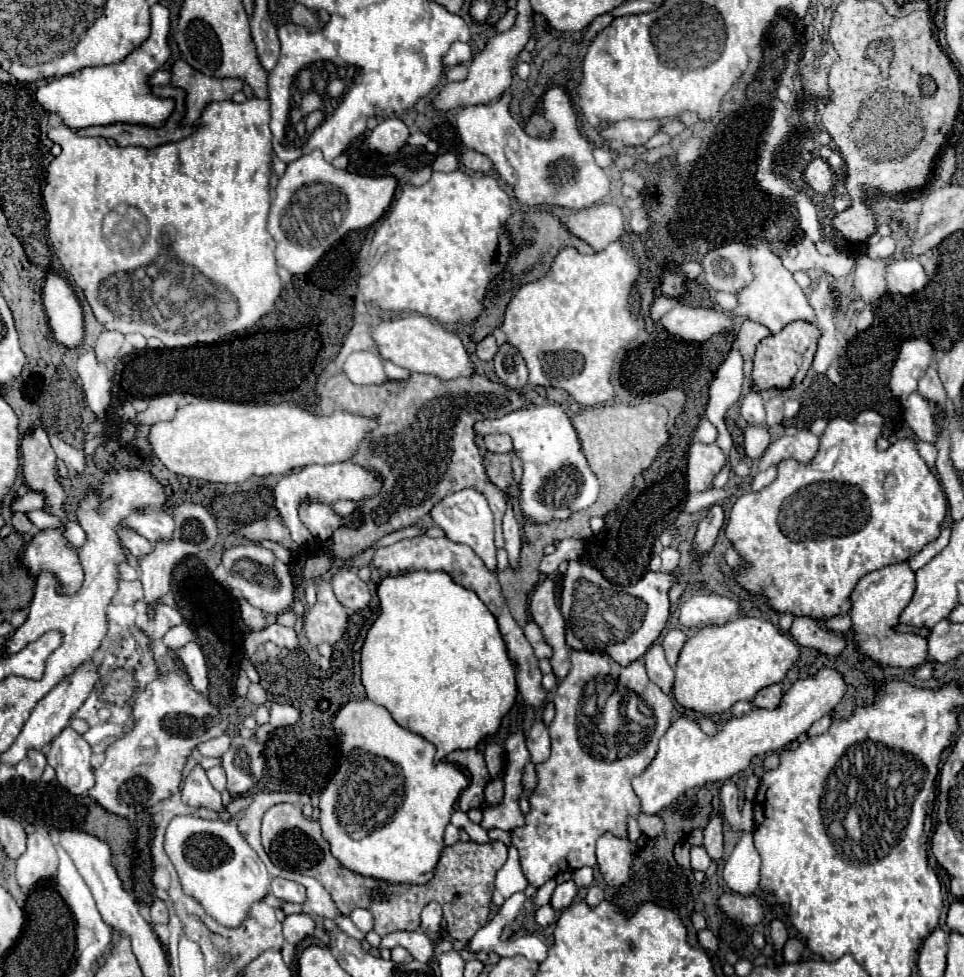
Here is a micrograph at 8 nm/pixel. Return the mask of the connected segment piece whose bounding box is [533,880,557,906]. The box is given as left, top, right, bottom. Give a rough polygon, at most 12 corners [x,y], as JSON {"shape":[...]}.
{"shape":[[549,880],[537,890],[533,904],[545,906],[551,902],[555,880]]}

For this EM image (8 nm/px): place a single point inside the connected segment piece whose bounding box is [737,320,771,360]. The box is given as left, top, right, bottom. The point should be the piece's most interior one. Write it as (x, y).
(751, 333)

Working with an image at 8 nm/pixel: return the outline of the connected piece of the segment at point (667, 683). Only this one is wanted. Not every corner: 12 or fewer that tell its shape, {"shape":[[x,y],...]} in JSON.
{"shape":[[661,644],[645,652],[649,680],[669,694],[675,672]]}

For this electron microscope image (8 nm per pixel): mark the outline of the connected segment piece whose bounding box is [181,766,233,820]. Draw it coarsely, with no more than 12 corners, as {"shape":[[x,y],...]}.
{"shape":[[195,766],[181,788],[183,802],[209,808],[221,820],[233,816],[211,786],[205,770]]}

